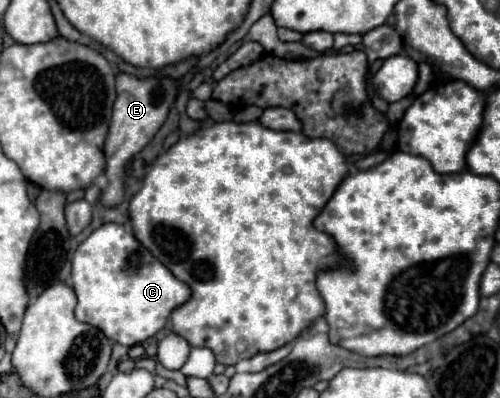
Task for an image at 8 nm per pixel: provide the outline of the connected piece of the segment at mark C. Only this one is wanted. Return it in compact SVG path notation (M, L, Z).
M104 224L74 252L72 288L78 296L76 318L100 328L122 346L136 346L160 332L172 310L188 302L192 292L122 224Z

